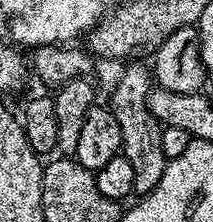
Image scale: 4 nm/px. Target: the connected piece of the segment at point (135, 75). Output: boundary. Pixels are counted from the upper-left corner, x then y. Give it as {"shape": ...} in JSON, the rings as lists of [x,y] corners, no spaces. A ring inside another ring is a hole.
{"shape":[[[130,61],[125,64],[122,76],[110,95],[108,106],[116,113],[116,121],[120,121],[120,137],[122,138],[122,156],[132,165],[134,195],[141,197],[152,193],[156,185],[160,185],[160,177],[164,177],[167,160],[164,149],[160,149],[160,137],[163,126],[150,108],[150,92],[152,90],[152,71],[142,61]]]}

